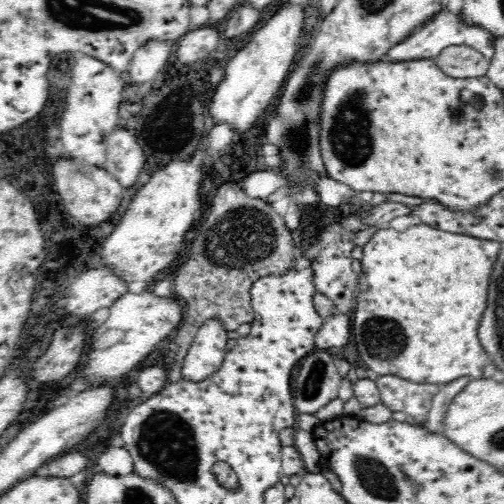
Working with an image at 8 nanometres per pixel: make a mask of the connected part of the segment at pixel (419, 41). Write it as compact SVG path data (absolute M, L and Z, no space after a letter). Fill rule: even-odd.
M446 7L439 10L425 23L422 23L420 27L414 29L412 34L402 39L400 43L396 43L390 48L386 58L394 62L412 59L434 59L446 46L470 45L478 52L481 52L488 60L491 60L494 54L494 40L495 36L490 34L486 28L474 25L474 23L466 23L461 11L450 11Z

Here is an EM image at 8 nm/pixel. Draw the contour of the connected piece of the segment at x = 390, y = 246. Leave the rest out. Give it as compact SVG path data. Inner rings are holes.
M420 223L404 232L380 229L364 247L350 321L354 353L365 366L379 377L391 374L418 384L441 386L465 376L484 378L488 354L478 340L478 324L486 310L490 274L498 261L501 243L444 232Z

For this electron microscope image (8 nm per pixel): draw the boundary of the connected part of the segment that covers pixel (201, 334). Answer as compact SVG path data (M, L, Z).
M210 317L198 329L184 358L182 377L199 381L212 376L224 362L228 329L218 317Z

